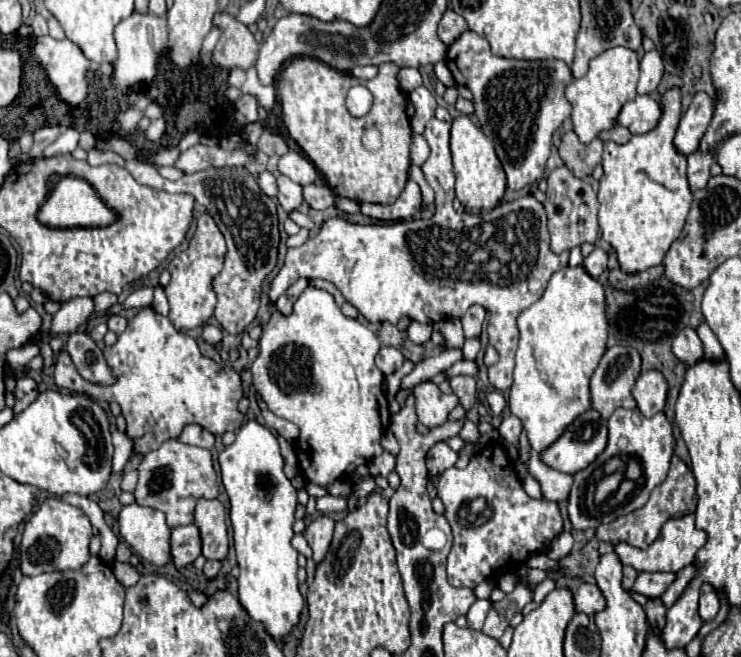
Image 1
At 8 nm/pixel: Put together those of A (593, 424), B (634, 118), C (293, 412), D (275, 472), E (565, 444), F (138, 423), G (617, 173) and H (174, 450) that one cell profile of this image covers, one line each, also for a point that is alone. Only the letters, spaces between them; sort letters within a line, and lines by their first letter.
A E
B
C
D
F
G
H

